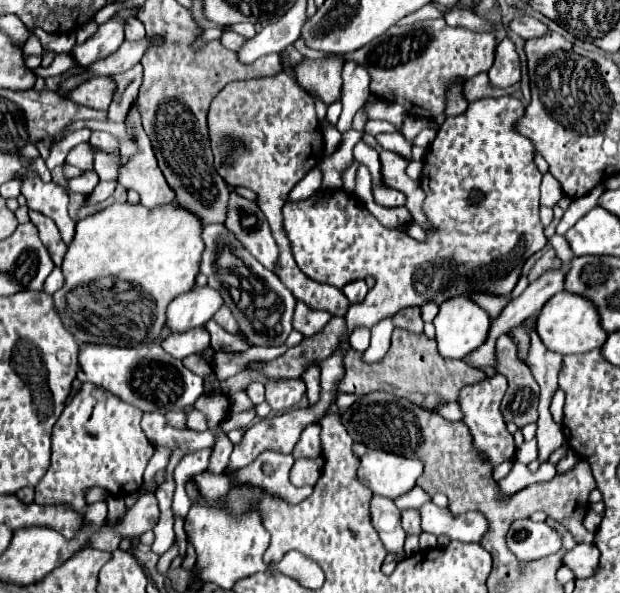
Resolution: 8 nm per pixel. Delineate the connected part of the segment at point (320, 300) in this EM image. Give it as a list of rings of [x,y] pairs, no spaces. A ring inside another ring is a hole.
[[[281,70],[279,74],[269,78],[251,78],[251,80],[227,84],[211,102],[207,124],[209,124],[209,138],[211,138],[211,150],[215,156],[217,174],[221,174],[221,178],[229,186],[245,186],[257,194],[257,204],[267,216],[269,226],[273,230],[273,238],[277,238],[277,244],[281,246],[281,274],[279,274],[281,282],[285,282],[285,286],[293,290],[293,296],[305,302],[307,306],[313,306],[317,310],[329,310],[333,316],[345,316],[345,310],[349,308],[345,294],[341,294],[341,290],[331,284],[321,284],[307,278],[299,270],[293,256],[289,254],[289,240],[285,238],[285,230],[283,230],[282,207],[289,198],[289,192],[323,158],[323,132],[313,108],[313,98],[309,98],[295,84],[295,80],[287,76],[285,70]]]

